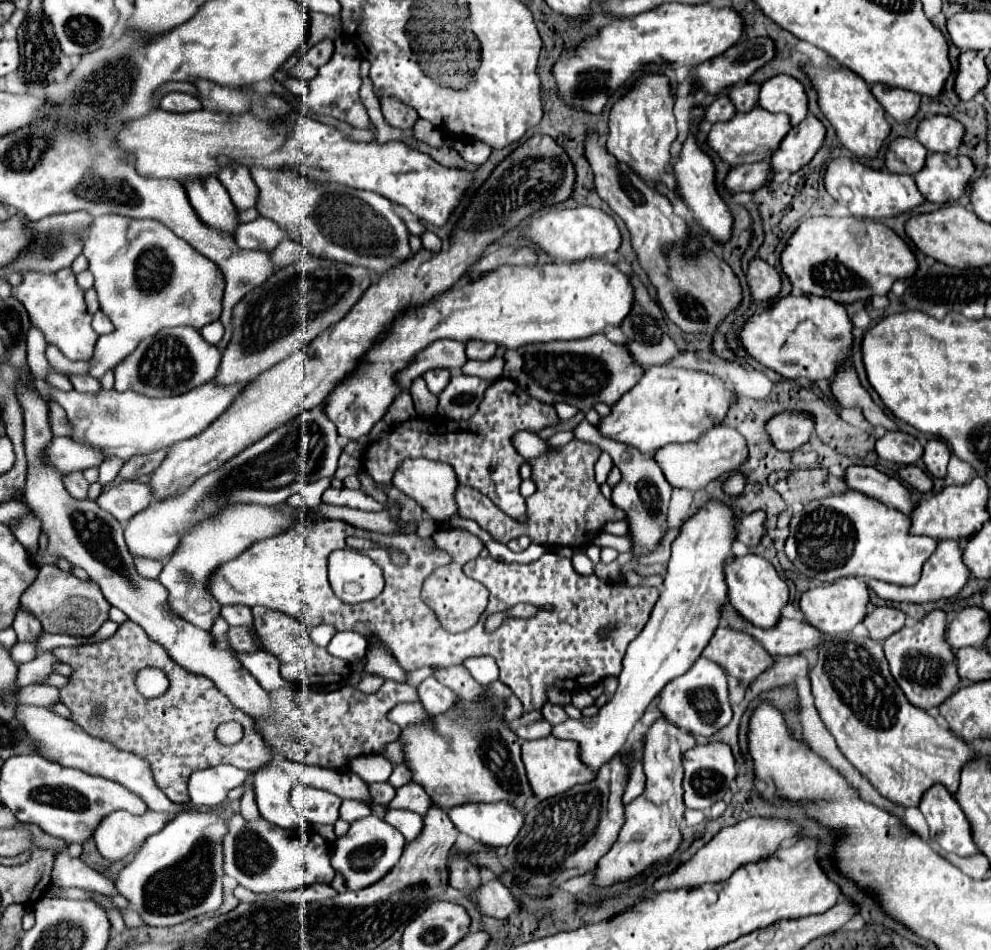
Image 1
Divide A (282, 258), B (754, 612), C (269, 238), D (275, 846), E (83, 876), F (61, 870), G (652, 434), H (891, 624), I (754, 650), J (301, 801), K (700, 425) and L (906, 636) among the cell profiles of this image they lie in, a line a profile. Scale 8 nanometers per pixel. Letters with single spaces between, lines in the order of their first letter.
A
B
C
D
E F
G K
H
I
J
L

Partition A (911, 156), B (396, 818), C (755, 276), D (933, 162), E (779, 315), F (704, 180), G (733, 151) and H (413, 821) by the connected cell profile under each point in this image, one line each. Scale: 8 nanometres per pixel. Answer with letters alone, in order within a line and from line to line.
A
B H
C
D
E
F
G

